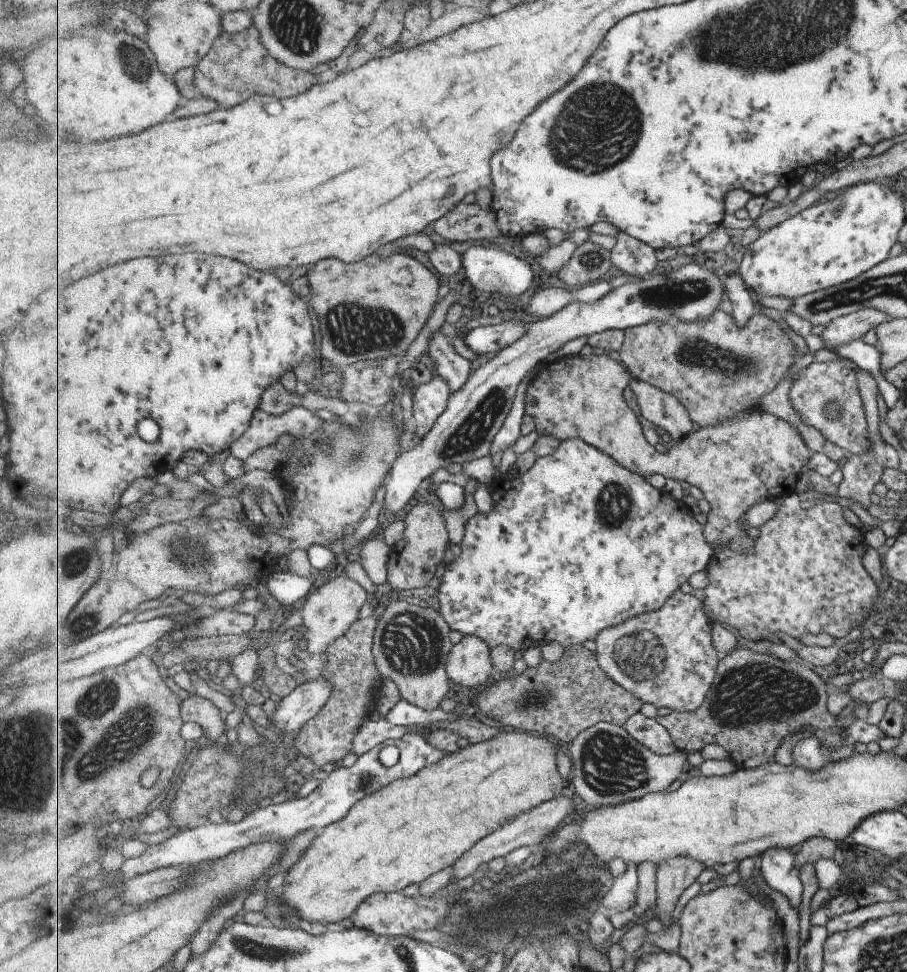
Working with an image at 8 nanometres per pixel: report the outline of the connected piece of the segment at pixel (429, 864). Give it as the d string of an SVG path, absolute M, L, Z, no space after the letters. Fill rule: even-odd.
M515 729L513 732L506 732L502 735L495 735L488 741L468 745L462 749L448 751L438 763L422 768L415 776L401 779L385 786L380 791L374 792L362 798L347 816L341 820L331 823L321 831L314 840L313 846L303 855L303 858L284 874L283 887L277 891L277 900L281 904L291 906L291 910L301 913L311 922L339 922L343 918L350 918L356 912L358 906L375 893L396 893L405 890L411 884L419 884L427 880L429 876L453 866L466 852L477 845L486 836L493 834L508 822L514 821L520 814L529 812L544 802L553 800L559 795L563 795L570 789L569 781L564 780L557 768L557 750L562 746L556 746L549 740L549 737L542 737L533 731L520 731Z

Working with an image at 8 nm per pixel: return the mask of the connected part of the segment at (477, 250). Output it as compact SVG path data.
M485 242L470 246L462 255L462 263L466 272L467 286L475 287L479 293L484 293L484 297L493 294L497 302L505 297L515 297L527 292L535 278L533 268L527 266L521 258L499 246Z

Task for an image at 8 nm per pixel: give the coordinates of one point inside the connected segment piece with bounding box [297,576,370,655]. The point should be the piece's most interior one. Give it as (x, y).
(330, 610)

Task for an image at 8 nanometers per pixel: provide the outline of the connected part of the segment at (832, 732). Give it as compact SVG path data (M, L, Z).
M746 648L731 651L720 659L718 676L711 686L703 704L692 711L673 711L669 715L657 716L657 720L669 730L677 748L687 753L701 752L703 746L719 744L726 747L731 760L740 769L756 769L767 763L775 763L775 752L783 744L783 738L805 726L817 729L817 736L823 737L826 746L839 746L842 725L827 712L827 692L825 681L804 663L785 662L779 658L753 652Z

